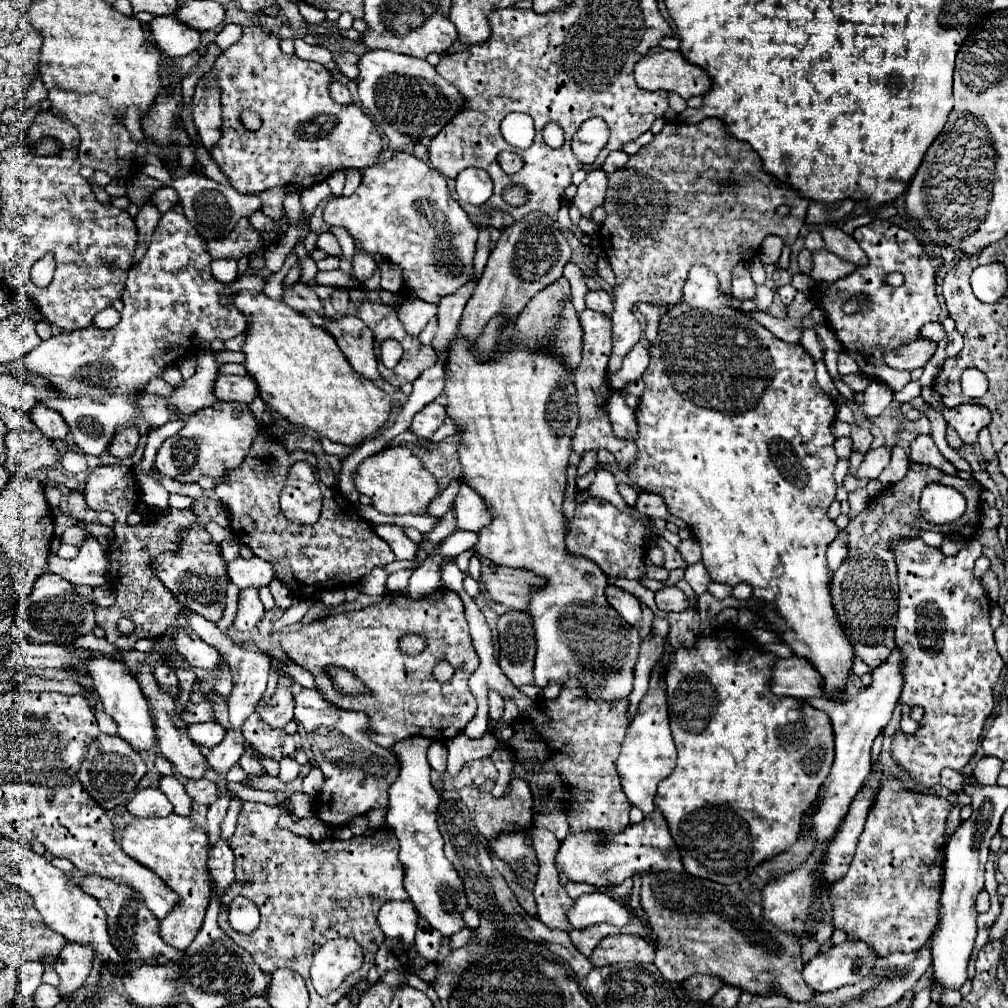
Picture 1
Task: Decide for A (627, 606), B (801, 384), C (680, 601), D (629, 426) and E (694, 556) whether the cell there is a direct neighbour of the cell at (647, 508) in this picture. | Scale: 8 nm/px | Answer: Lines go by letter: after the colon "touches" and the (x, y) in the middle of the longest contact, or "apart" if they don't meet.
A: apart
B: touches (660, 496)
C: apart
D: apart
E: apart

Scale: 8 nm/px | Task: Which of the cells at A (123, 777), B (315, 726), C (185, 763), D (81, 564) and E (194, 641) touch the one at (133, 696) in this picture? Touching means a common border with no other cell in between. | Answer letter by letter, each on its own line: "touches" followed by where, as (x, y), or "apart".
A: touches (127, 743)
B: apart
C: touches (140, 688)
D: apart
E: apart

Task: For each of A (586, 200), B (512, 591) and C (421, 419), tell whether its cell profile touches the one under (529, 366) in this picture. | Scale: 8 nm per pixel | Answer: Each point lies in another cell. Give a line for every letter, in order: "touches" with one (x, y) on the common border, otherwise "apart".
A: apart
B: touches (525, 571)
C: touches (445, 407)

